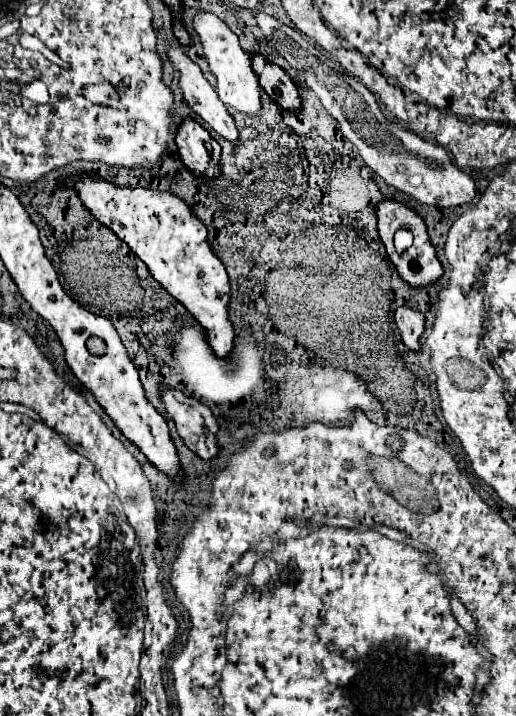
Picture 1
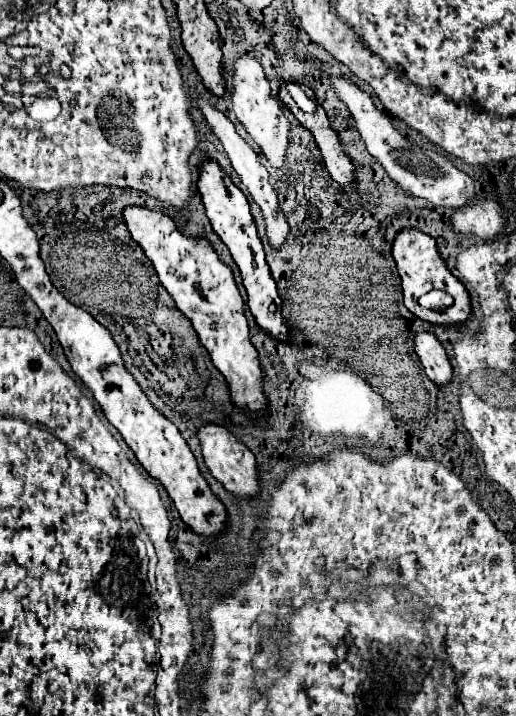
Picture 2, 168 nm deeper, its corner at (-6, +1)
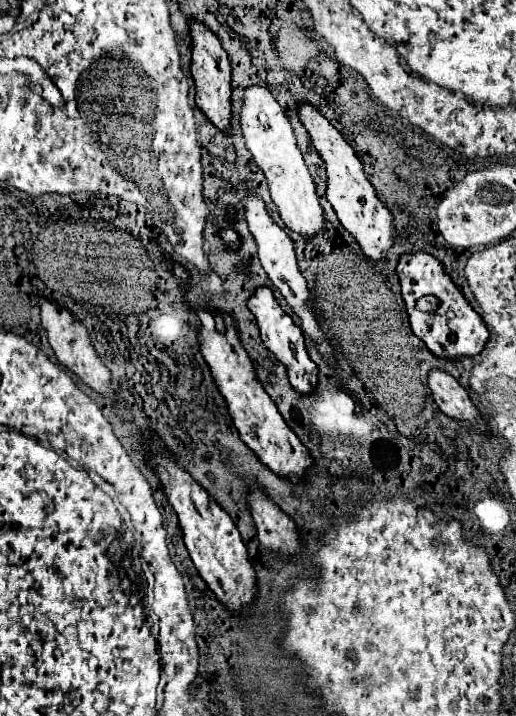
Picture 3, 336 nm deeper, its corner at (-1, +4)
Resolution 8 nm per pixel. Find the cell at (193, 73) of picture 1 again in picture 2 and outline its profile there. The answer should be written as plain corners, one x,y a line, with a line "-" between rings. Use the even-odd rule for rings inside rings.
200,98
200,100
198,100
198,108
200,108
204,120
208,122
208,126
212,128
212,132
214,132
214,134
218,136
218,140
222,142
222,146
224,146
224,150
226,150
226,154
228,154
232,166
234,166
234,170
238,172
238,176
240,176
240,180
242,180
242,184
244,184
246,194
260,206
260,210
262,210
262,214
264,214
264,218
266,218
266,230
268,230
270,244
272,244
274,248
280,248
280,244
286,240
286,234
288,234
290,226
288,226
286,220
284,220
284,214
278,210
278,198
276,198
276,192
274,192
274,188
272,188
272,184
270,184
270,180
268,180
268,170
258,162
258,156
256,156
256,152
252,150
252,146
236,132
234,124
226,118
224,112
220,112
220,110
212,104
210,98

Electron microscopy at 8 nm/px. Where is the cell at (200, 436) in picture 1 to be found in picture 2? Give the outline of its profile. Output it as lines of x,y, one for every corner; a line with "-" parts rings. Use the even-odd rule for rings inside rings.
204,424
204,426
198,428
196,436
200,440
204,462
210,470
210,474
218,482
222,482
226,490
234,492
240,498
258,494
258,474
256,474
254,454
232,432
228,432
224,426
218,426
218,424

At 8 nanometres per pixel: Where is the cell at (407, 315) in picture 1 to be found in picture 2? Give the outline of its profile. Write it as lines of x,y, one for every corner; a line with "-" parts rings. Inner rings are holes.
416,332
414,336
414,350
428,374
430,380
444,384
450,382
452,378
452,366
450,360
442,348
442,344
438,342
438,338
434,336
434,332

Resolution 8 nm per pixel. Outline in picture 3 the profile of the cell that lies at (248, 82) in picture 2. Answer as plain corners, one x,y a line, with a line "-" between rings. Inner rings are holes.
255,85
245,91
245,101
241,111
241,129
243,129
247,149
253,153
257,165
267,177
271,199
277,205
285,227
291,229
293,233
299,233
307,241
323,233
325,217
315,191
313,177
309,175
309,169
301,157
293,127
285,117
285,111
281,109
281,105
275,101
275,97
267,87

